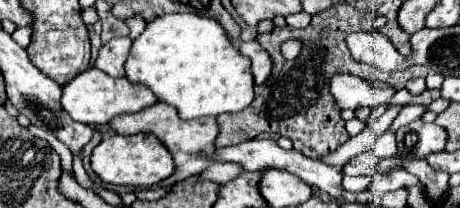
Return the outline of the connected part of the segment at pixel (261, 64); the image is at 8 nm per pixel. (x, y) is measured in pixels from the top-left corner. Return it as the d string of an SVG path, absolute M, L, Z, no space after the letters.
M250 40L250 42L242 42L238 52L242 56L248 56L250 58L250 70L252 70L252 76L254 76L254 82L260 84L260 82L266 82L268 74L272 72L272 60L268 58L268 52L256 42L256 40Z

